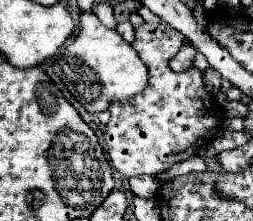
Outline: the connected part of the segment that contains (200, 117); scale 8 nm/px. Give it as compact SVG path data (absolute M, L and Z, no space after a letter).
M142 22L134 26L136 40L132 48L148 68L148 86L130 100L110 104L110 120L104 124L104 142L112 166L126 178L138 174L156 176L178 160L196 156L198 138L210 140L224 126L224 110L206 90L202 72L192 66L184 72L170 70L168 62L176 56L186 38L172 26L154 26Z

